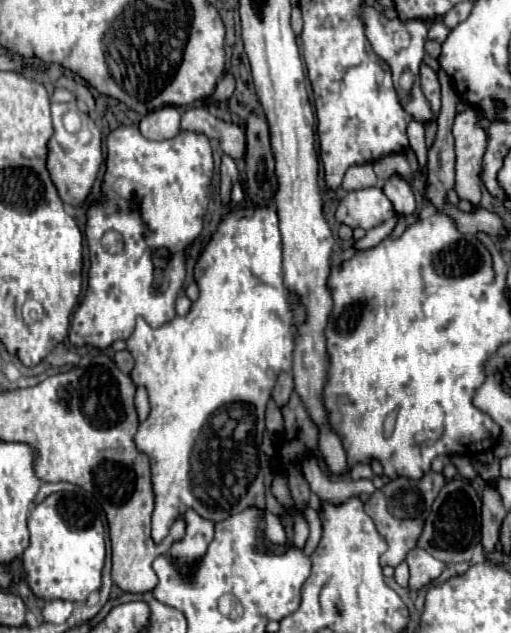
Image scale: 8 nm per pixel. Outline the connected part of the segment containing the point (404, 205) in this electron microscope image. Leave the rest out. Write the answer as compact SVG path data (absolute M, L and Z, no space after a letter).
M391 177L383 185L383 193L393 203L393 209L397 215L413 215L415 213L415 195L411 191L411 185L401 177Z

